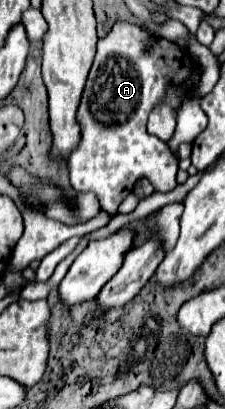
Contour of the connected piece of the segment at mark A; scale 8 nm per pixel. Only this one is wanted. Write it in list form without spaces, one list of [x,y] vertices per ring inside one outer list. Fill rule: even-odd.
[[[115,22],[115,26],[109,30],[105,38],[99,40],[97,44],[97,56],[93,62],[93,68],[89,72],[83,98],[79,104],[77,120],[81,124],[81,144],[77,150],[69,156],[69,180],[71,186],[77,192],[95,192],[99,196],[99,202],[103,202],[103,210],[115,214],[121,200],[133,190],[135,182],[139,178],[147,178],[155,190],[159,192],[169,192],[177,186],[177,170],[179,170],[179,160],[177,160],[177,146],[181,142],[193,142],[199,132],[205,130],[207,126],[207,114],[201,110],[201,100],[199,96],[199,84],[201,84],[201,74],[189,56],[187,50],[175,50],[173,42],[167,38],[155,38],[151,32],[147,32],[143,26],[133,26],[129,22]],[[181,88],[181,106],[179,106],[179,124],[173,137],[165,146],[163,140],[151,136],[147,132],[147,116],[151,108],[155,108],[161,100],[165,100],[169,90]]]

